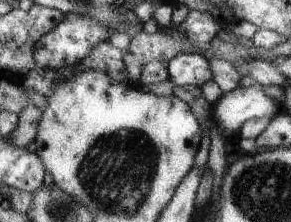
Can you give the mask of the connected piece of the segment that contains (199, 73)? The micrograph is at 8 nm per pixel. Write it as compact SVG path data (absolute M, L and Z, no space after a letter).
M179 53L168 61L166 68L175 86L201 87L215 76L203 54Z

